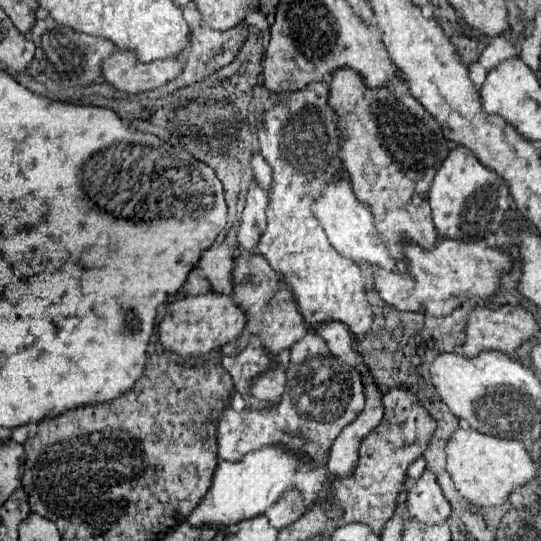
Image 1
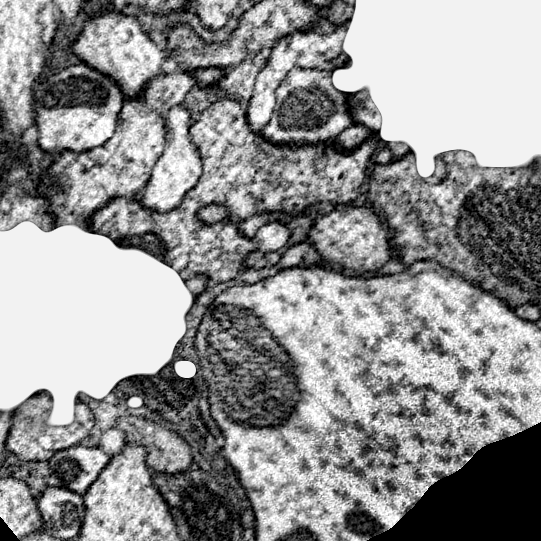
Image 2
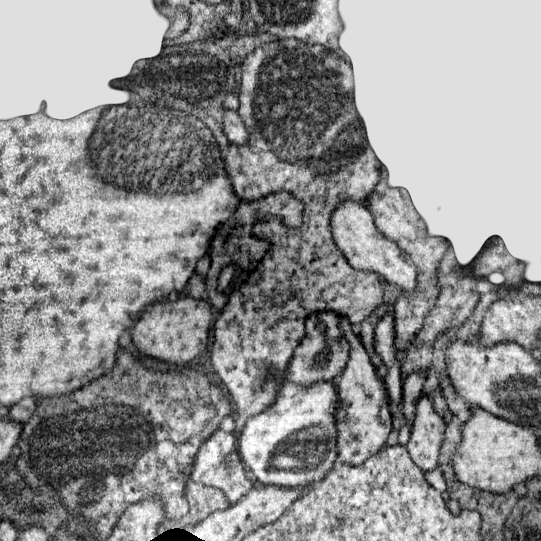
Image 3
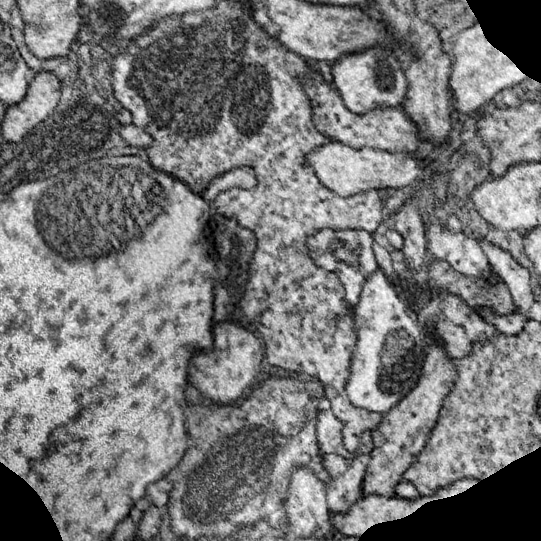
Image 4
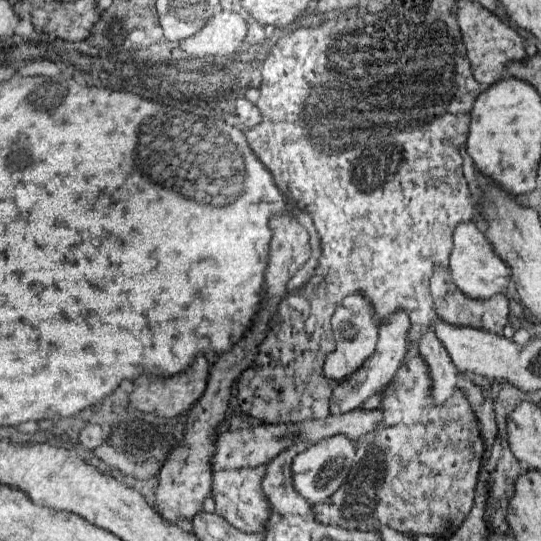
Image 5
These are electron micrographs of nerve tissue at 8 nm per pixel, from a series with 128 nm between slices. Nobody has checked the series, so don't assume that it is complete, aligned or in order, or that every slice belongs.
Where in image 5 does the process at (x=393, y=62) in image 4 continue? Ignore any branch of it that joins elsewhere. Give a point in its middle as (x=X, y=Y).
(x=476, y=270)

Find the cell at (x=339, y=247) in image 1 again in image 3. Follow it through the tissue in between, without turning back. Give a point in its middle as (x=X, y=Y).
(x=366, y=250)

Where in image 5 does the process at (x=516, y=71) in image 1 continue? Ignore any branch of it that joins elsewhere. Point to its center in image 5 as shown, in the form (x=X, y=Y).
(x=507, y=128)

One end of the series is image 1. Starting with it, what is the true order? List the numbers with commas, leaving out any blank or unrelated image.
1, 2, 3, 4, 5

